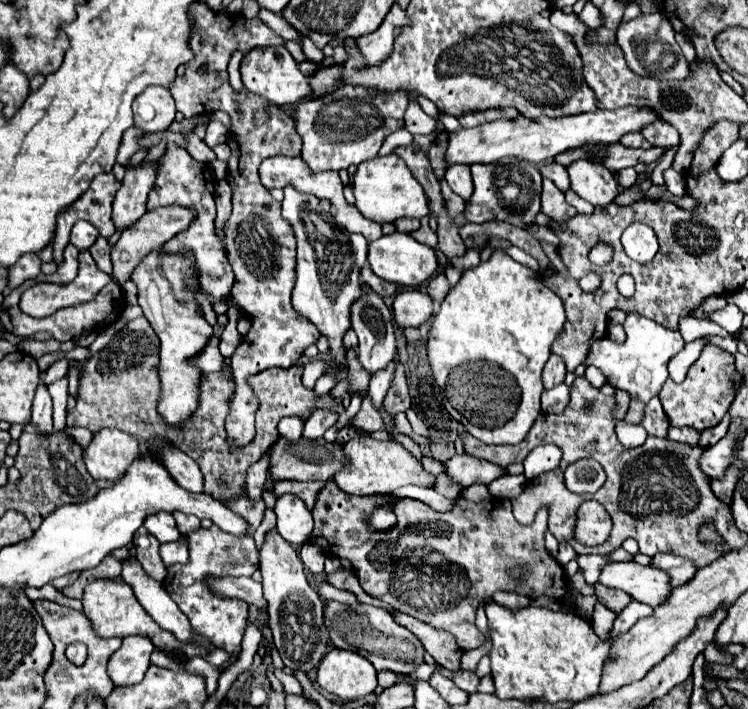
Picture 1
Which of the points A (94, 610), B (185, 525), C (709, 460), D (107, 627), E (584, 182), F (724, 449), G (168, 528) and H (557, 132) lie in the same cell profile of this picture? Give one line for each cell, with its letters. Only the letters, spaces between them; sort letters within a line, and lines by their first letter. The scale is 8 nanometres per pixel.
A D
B
C F
E
G
H

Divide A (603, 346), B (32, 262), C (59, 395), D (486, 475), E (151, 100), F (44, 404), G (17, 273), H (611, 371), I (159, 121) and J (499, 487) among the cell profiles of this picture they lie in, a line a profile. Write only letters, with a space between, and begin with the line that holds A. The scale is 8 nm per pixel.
A H
B G
C
D
E I
F
J

